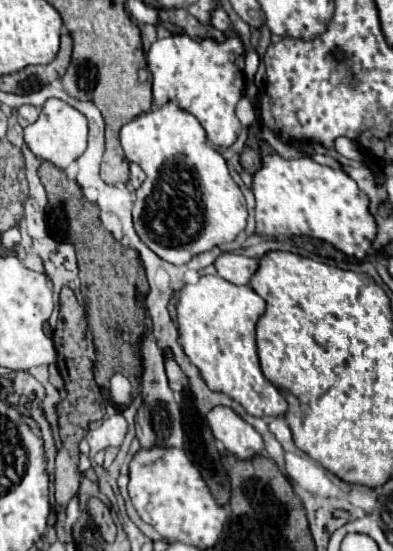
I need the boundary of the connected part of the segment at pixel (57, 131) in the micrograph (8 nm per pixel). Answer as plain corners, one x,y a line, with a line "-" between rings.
51,98
45,102
37,122
25,128
25,144
39,160
47,160
57,168
65,170
87,148
87,118
73,106
65,104
63,100

